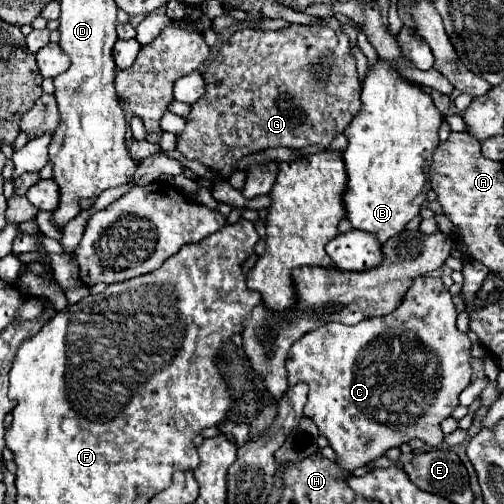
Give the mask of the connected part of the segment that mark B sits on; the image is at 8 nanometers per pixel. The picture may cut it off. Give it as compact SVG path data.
M378 60L374 68L368 70L368 76L362 84L362 108L356 118L350 122L344 132L348 138L348 146L342 152L346 166L346 190L342 196L342 204L346 210L346 218L350 220L354 230L370 232L378 242L386 242L388 238L400 234L406 224L420 214L422 202L426 200L426 182L428 182L428 166L432 152L438 142L438 128L442 124L442 114L436 110L432 98L422 92L418 86L408 84L396 68L392 68L386 60Z

